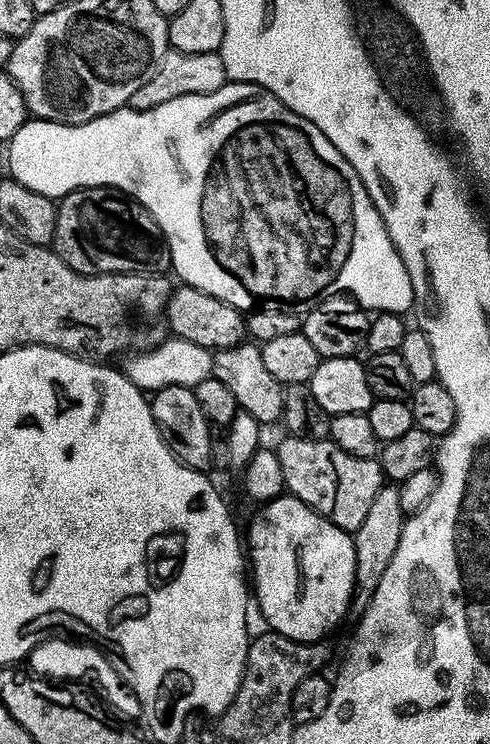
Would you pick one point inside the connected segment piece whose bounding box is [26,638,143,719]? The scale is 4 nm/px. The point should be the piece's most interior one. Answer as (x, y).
(58, 660)

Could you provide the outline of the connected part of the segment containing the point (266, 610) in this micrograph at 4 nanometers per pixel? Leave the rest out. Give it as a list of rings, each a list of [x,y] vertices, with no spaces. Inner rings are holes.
[[[282,495],[268,501],[259,509],[260,513],[248,524],[248,536],[246,532],[246,556],[250,561],[250,584],[254,589],[254,600],[260,603],[260,612],[264,615],[264,620],[269,629],[278,634],[282,634],[291,640],[297,640],[303,644],[314,644],[323,641],[324,636],[328,636],[336,628],[336,623],[350,612],[352,603],[352,591],[354,590],[354,546],[352,536],[342,531],[338,526],[334,526],[326,518],[319,516],[306,502],[302,502],[297,496]]]

